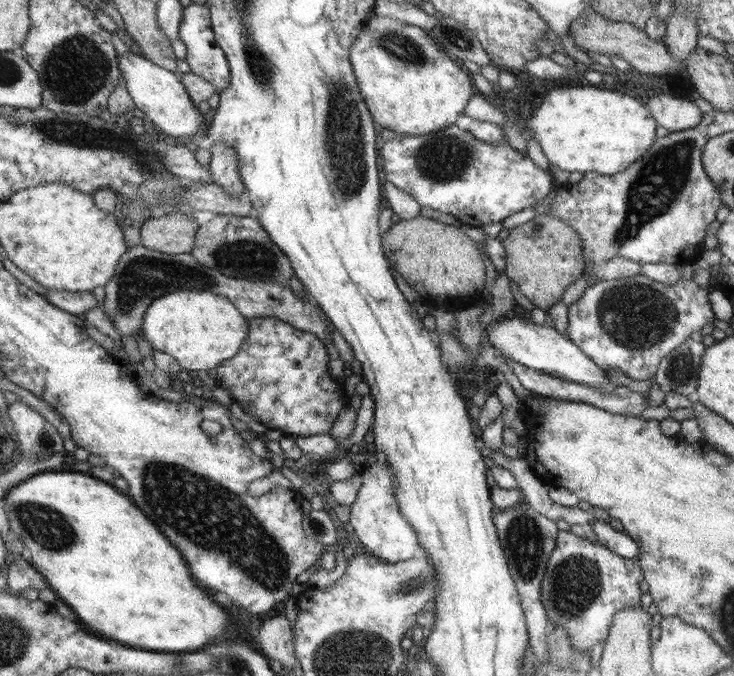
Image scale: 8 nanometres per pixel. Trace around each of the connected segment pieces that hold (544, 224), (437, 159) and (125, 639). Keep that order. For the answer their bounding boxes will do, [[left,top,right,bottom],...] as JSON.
[[502,214,585,310],[380,124,556,227],[2,472,230,652]]

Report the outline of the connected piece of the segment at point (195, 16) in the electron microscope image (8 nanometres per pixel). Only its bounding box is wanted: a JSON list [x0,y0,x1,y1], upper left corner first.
[179,2,230,94]

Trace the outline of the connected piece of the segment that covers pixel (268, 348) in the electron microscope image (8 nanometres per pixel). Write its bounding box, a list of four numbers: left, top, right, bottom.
[214,316,350,435]

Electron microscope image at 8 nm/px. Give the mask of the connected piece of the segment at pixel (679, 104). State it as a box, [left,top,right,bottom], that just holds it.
[647,93,703,133]

